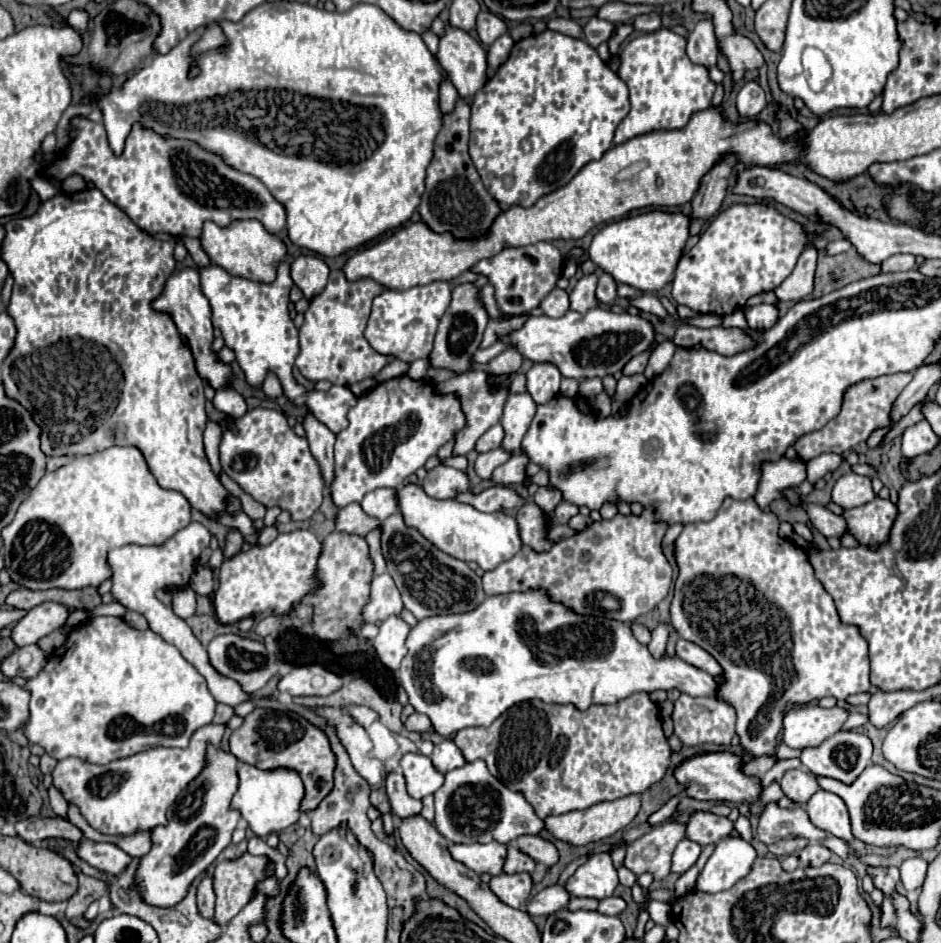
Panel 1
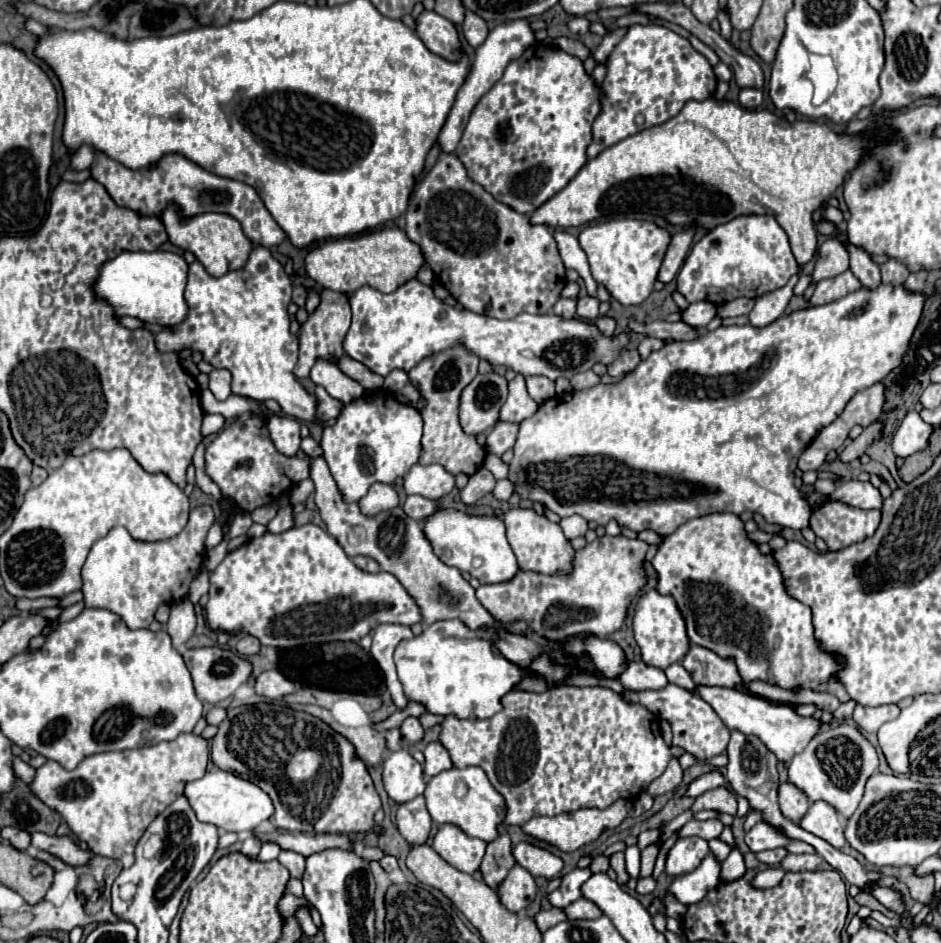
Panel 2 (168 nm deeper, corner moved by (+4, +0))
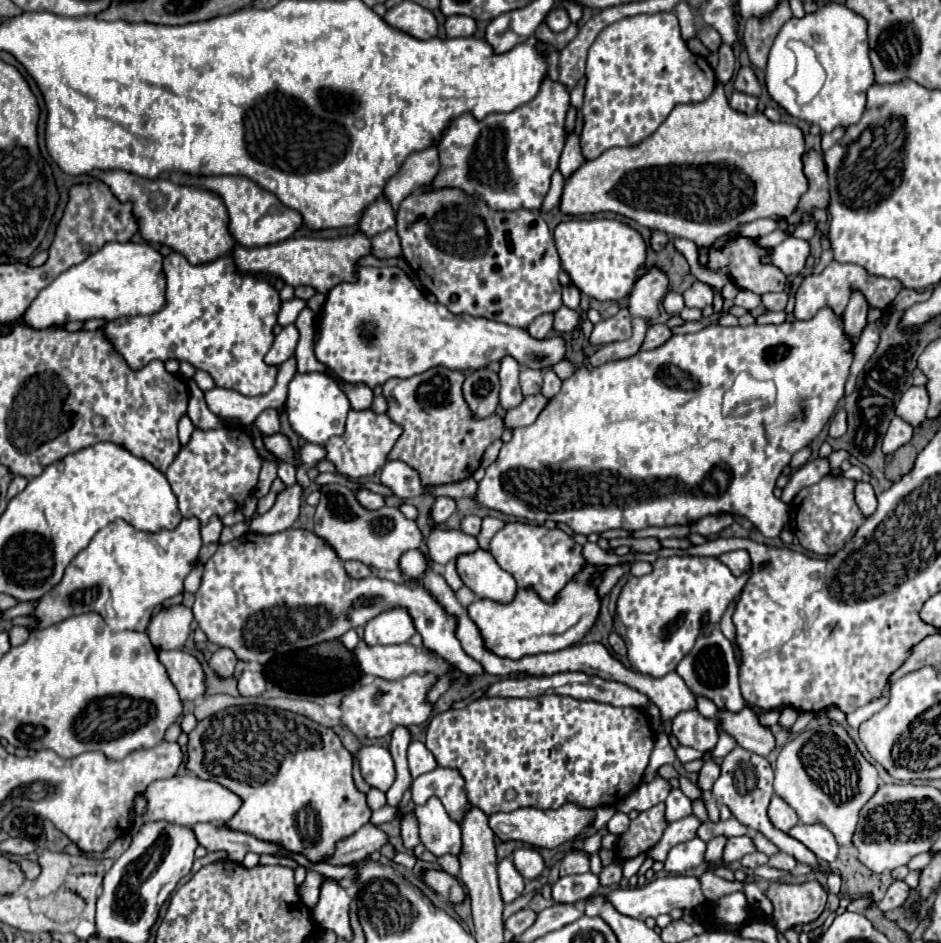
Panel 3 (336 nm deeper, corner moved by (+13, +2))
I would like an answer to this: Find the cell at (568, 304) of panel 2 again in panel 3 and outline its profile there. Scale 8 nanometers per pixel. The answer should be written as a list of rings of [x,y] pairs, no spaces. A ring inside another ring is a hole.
[[[548,313],[548,315],[540,315],[540,319],[534,319],[528,327],[528,333],[532,337],[548,337],[552,333],[552,323],[554,323],[554,313]]]

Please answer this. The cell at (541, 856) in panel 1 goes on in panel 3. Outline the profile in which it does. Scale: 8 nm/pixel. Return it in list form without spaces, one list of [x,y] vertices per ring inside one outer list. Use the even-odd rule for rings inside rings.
[[[514,849],[512,861],[524,879],[536,879],[544,871],[544,859],[534,849]]]

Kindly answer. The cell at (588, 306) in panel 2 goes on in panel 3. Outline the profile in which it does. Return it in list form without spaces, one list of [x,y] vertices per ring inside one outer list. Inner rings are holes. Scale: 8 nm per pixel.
[[[560,307],[560,311],[554,313],[554,329],[558,333],[566,333],[566,331],[572,331],[580,321],[580,311],[576,309],[568,309],[568,307]]]

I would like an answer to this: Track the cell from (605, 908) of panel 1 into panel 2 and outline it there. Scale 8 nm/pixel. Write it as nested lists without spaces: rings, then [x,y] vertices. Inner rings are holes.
[[[577,899],[573,903],[569,903],[563,913],[567,915],[569,921],[577,921],[577,919],[597,919],[601,917],[601,909],[597,905],[593,905],[589,899]]]

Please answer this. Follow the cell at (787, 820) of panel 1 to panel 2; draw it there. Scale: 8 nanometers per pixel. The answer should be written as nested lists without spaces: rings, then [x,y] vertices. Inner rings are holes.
[[[759,823],[745,835],[745,843],[753,853],[759,853],[759,851],[767,851],[767,849],[785,847],[789,841],[785,841],[785,837],[777,837],[777,833],[773,833],[773,829],[769,829],[769,825]]]

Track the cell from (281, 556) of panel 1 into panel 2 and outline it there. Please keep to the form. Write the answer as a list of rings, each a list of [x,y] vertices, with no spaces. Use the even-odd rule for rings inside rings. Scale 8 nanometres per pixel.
[[[313,523],[293,527],[279,535],[265,533],[261,537],[247,539],[239,549],[229,551],[211,573],[205,617],[213,631],[247,633],[257,637],[263,647],[273,649],[293,649],[297,645],[331,641],[357,643],[381,623],[413,625],[423,621],[415,599],[391,573],[365,573],[357,569],[337,539]]]

